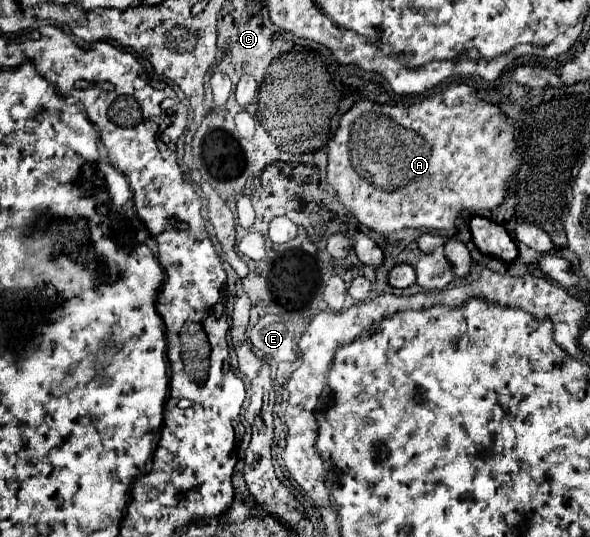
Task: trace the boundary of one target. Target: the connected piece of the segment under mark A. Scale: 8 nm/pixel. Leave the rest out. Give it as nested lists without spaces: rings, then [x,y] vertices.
[[[454,85],[447,87],[444,91],[426,97],[420,103],[408,105],[408,107],[388,107],[388,105],[378,105],[368,99],[362,99],[352,105],[352,109],[340,119],[340,127],[332,141],[328,143],[328,183],[336,189],[338,199],[346,209],[350,209],[356,219],[366,225],[368,229],[374,229],[378,233],[390,235],[394,231],[400,231],[404,227],[426,227],[426,229],[452,229],[454,219],[460,215],[460,211],[472,211],[472,209],[492,209],[502,203],[506,197],[506,187],[510,181],[510,175],[514,167],[518,165],[518,159],[514,155],[516,143],[514,143],[514,131],[512,131],[512,121],[508,121],[496,105],[488,105],[484,101],[478,101],[474,91],[468,85]]]

